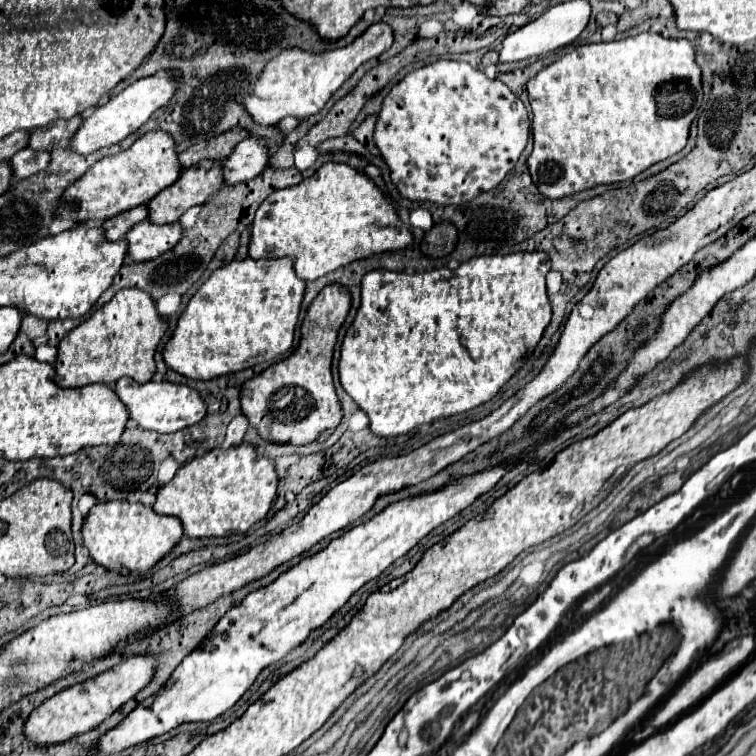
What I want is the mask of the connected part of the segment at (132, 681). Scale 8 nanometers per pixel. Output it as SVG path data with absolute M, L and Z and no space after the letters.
M151 654L131 656L107 672L101 672L93 678L87 678L85 682L79 682L61 690L59 694L45 700L41 706L33 710L33 714L29 716L25 724L27 738L31 738L39 746L47 746L47 744L57 744L77 734L93 730L105 718L109 718L115 710L119 710L127 700L131 700L141 688L145 688L151 682L157 666L159 666L159 660Z

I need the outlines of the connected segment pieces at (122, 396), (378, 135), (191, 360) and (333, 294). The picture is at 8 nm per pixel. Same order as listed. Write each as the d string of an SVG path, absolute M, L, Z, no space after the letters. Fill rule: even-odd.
M119 378L113 390L117 398L125 404L129 418L135 420L143 430L155 430L161 434L179 432L187 426L201 422L207 412L199 392L183 384L171 384L165 380L149 380L145 384L137 384L133 382L133 378Z
M437 60L409 72L385 96L377 114L373 142L379 148L397 192L413 202L463 204L495 188L517 164L529 140L527 110L507 84L489 80L477 68L461 60Z
M243 258L231 260L229 264L217 268L205 284L191 296L183 314L179 316L177 328L169 342L163 346L165 364L193 380L213 380L217 376L233 374L245 368L251 368L259 362L271 360L279 354L285 354L293 346L295 324L305 294L305 282L297 278L291 258Z
M341 284L325 286L305 312L305 320L301 326L301 340L295 352L285 360L271 364L267 370L253 376L241 386L243 414L249 418L251 426L257 428L263 440L279 444L285 442L309 444L319 436L319 432L335 428L341 422L343 410L333 386L331 360L337 342L337 332L345 322L349 308L351 308L351 292L345 286ZM321 316L327 316L325 328L319 326Z

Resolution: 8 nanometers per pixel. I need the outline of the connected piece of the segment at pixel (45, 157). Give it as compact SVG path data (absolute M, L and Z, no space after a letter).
M23 148L13 158L9 158L13 178L23 180L23 178L27 178L27 176L31 176L31 174L35 174L39 170L45 170L49 160L51 160L49 152L35 152L31 148Z

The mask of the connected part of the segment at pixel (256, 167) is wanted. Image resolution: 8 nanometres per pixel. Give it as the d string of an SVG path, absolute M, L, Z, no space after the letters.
M245 138L223 160L223 182L227 186L253 180L265 166L269 166L267 144L261 138Z

